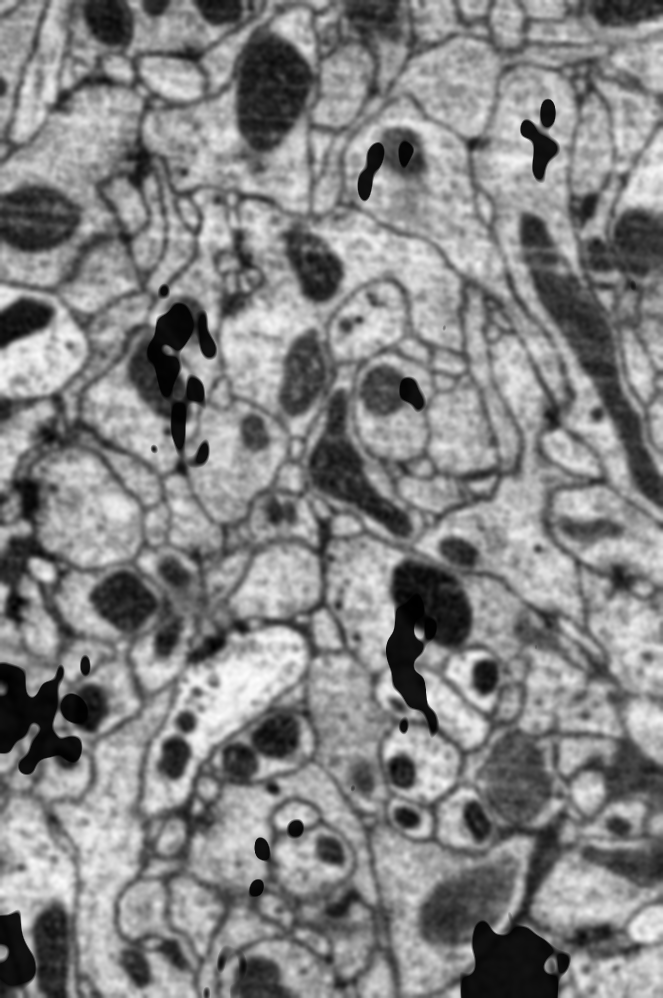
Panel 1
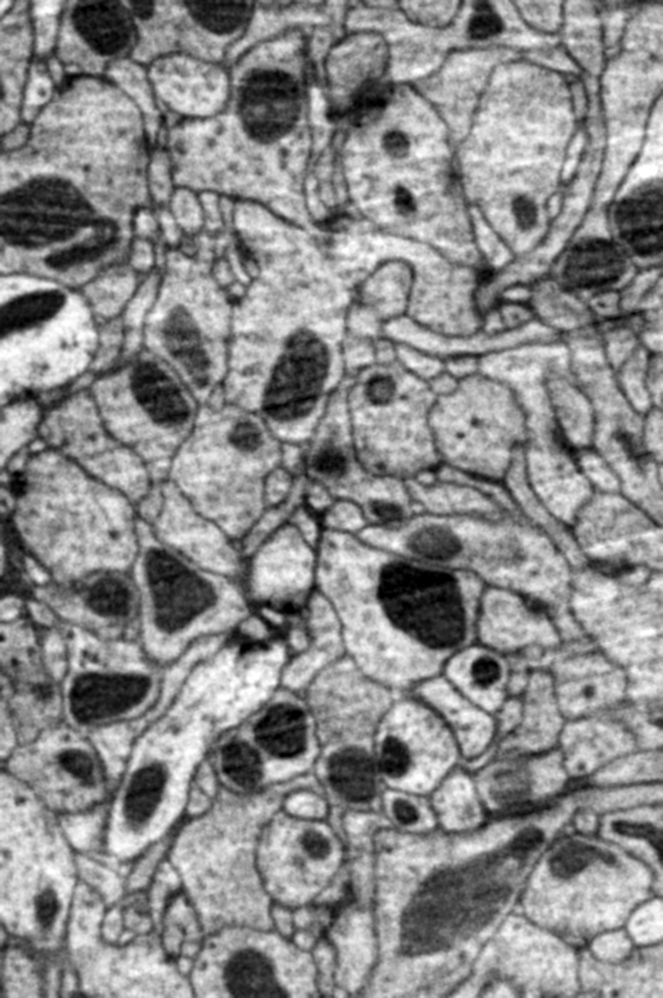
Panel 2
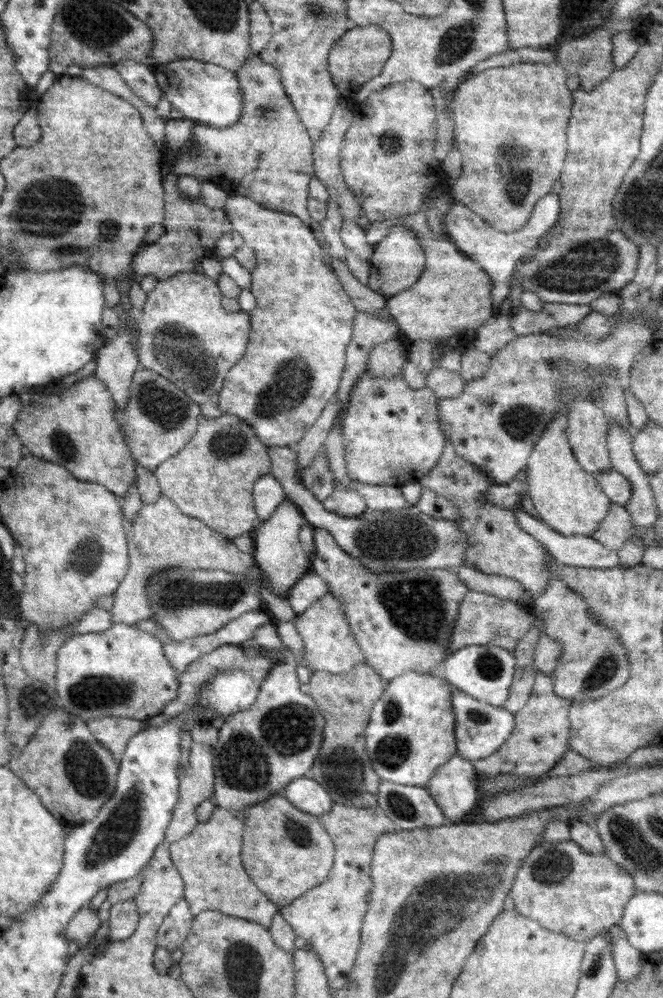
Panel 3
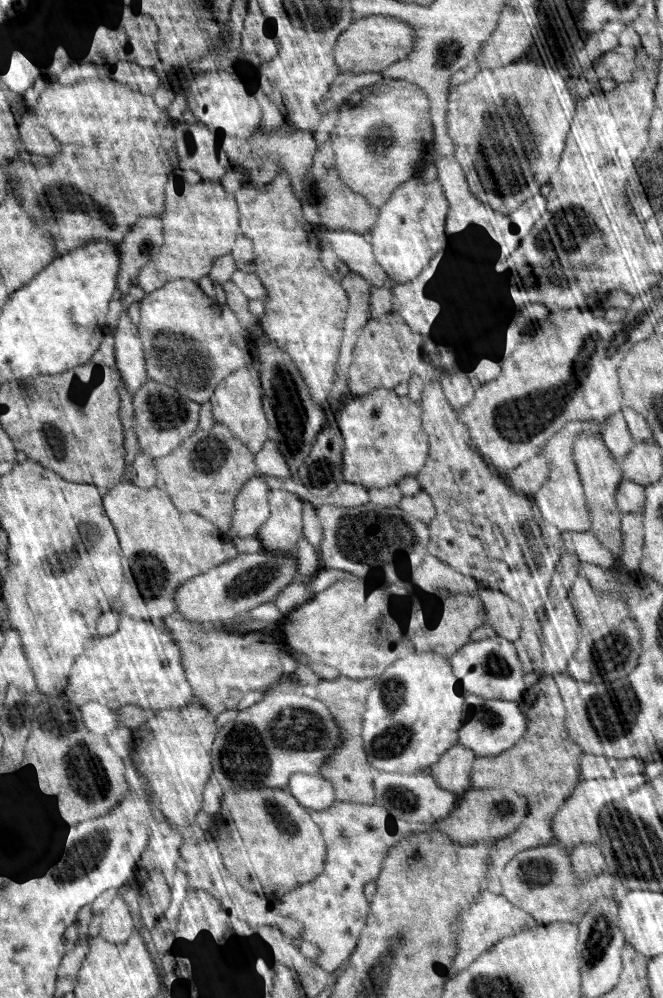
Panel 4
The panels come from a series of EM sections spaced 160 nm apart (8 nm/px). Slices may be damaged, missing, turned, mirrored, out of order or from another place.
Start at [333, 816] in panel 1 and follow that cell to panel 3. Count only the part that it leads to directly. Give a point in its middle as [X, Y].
[209, 859]

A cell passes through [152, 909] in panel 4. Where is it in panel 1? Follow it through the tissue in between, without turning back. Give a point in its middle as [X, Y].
[148, 993]

